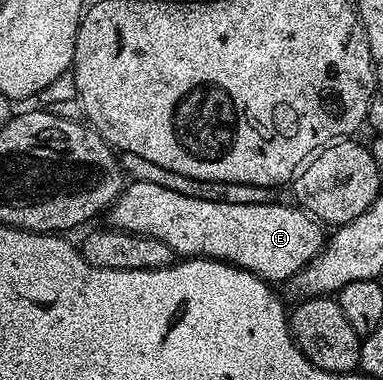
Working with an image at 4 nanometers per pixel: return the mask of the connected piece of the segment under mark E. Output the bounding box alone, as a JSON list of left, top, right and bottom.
[109,180,325,281]

